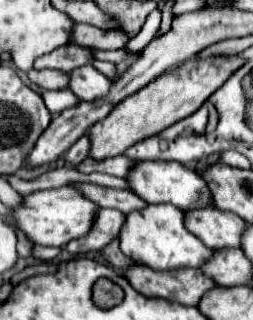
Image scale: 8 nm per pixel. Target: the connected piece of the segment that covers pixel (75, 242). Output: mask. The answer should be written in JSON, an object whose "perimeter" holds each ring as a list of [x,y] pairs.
{"perimeter":[[[100,209],[100,211],[96,211],[96,223],[94,223],[92,231],[88,231],[88,235],[84,235],[80,239],[72,239],[66,245],[66,249],[74,255],[88,253],[88,251],[100,251],[112,239],[118,239],[122,223],[124,223],[124,213],[120,213],[116,209]]]}

